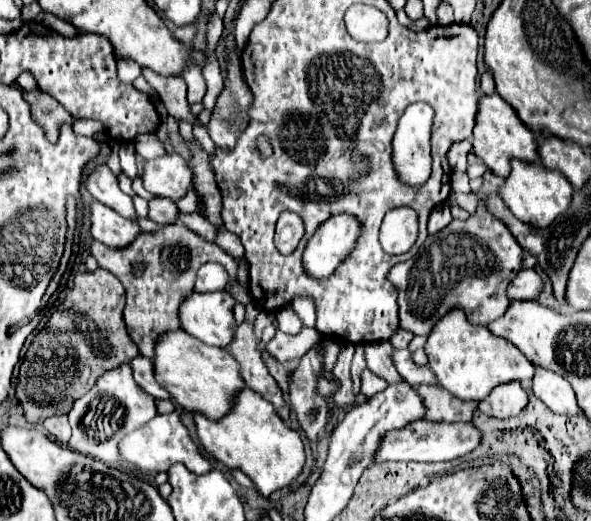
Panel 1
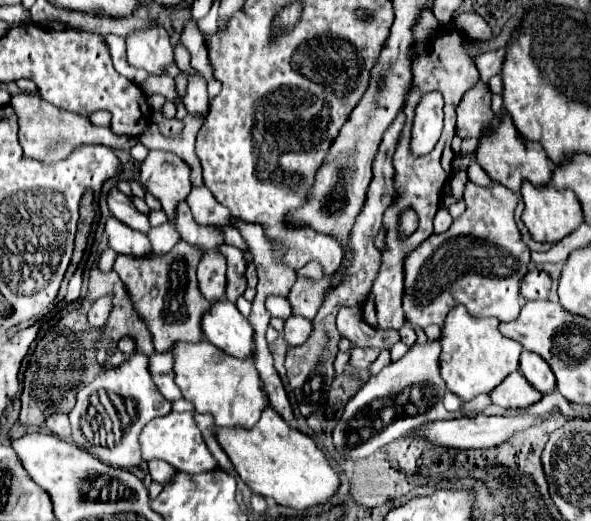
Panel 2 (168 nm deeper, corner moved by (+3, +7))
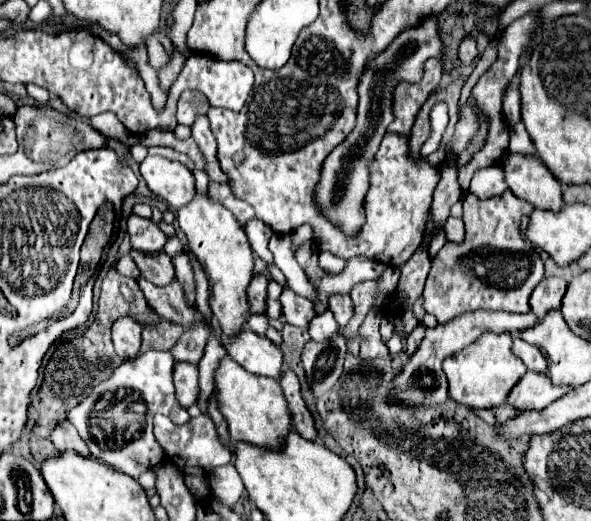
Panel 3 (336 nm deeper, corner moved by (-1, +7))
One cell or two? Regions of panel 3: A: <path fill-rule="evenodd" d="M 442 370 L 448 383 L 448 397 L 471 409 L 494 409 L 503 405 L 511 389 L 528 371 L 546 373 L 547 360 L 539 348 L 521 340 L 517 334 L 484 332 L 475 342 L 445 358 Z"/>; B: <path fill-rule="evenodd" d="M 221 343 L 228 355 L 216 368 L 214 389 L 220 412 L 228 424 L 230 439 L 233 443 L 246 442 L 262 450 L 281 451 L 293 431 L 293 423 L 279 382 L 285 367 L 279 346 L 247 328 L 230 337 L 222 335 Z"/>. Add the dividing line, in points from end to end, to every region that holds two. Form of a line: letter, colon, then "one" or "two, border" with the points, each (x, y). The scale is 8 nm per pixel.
A: two, border (513, 334), (510, 350), (528, 370)
B: two, border (227, 355), (248, 371), (268, 376), (278, 381)

